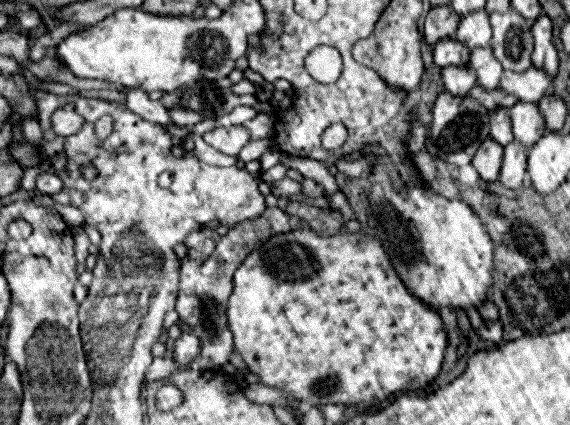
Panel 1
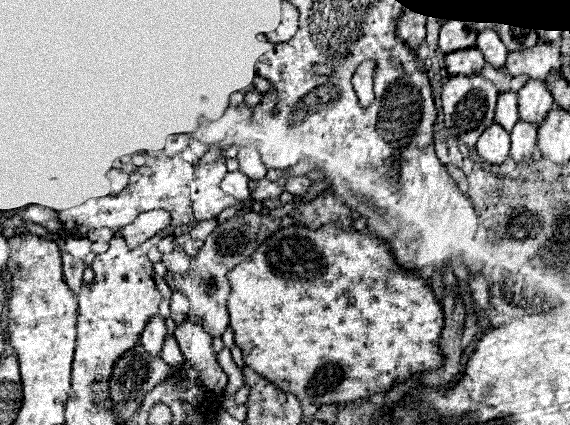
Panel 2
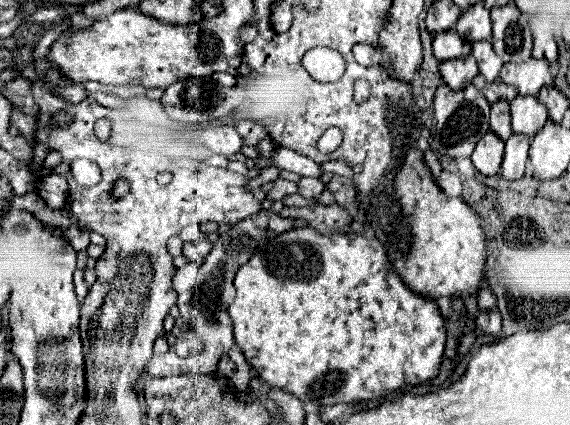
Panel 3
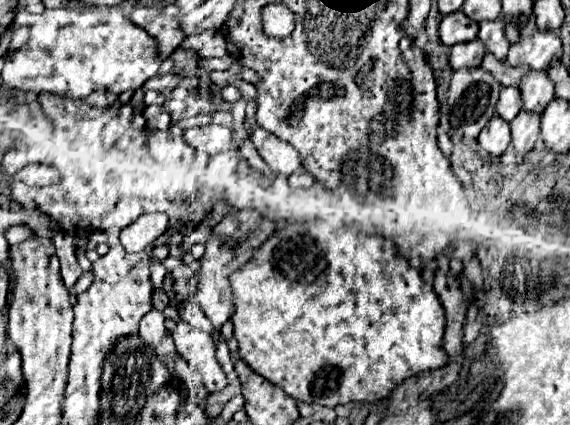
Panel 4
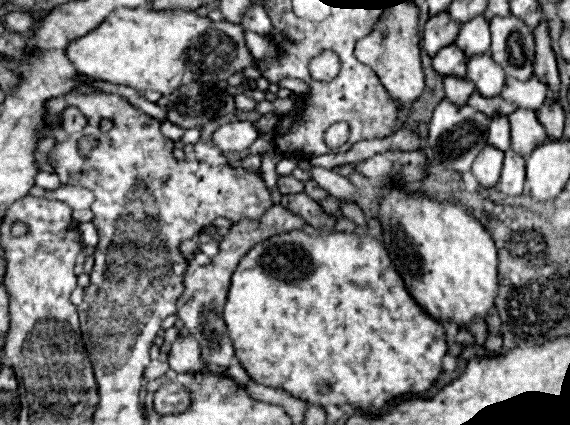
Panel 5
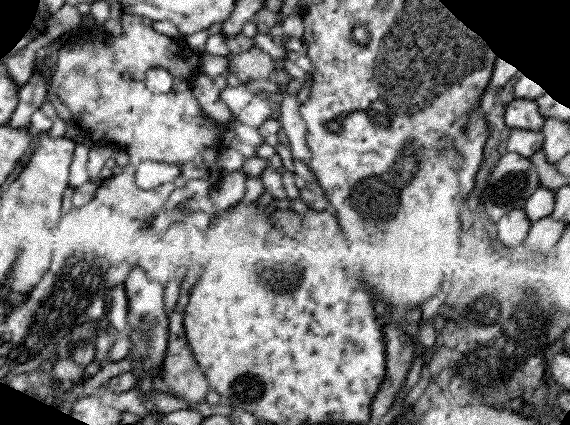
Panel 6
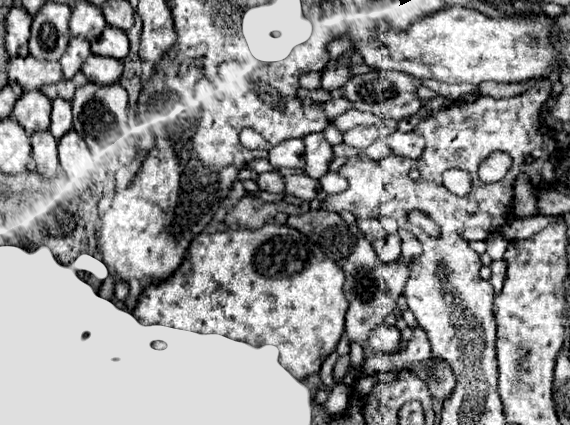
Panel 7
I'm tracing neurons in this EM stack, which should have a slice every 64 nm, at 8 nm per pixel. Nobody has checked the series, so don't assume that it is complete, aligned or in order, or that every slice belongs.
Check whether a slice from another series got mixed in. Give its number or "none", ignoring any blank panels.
none

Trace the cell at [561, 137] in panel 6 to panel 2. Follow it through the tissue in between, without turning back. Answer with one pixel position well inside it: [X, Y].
[493, 52]

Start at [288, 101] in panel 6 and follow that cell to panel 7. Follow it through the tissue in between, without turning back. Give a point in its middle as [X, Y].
[290, 154]

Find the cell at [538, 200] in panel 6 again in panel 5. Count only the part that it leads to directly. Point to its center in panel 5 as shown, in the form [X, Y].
[499, 135]

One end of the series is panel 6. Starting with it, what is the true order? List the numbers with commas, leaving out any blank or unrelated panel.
6, 4, 2, 7, 3, 1, 5

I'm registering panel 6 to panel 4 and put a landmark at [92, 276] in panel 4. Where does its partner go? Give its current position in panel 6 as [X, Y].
[95, 190]

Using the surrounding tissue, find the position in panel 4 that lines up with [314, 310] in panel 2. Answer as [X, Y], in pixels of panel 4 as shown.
[314, 312]

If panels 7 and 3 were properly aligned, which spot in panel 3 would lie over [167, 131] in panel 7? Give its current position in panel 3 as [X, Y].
[409, 138]

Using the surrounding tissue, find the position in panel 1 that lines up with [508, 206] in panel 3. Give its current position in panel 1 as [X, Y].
[508, 206]

